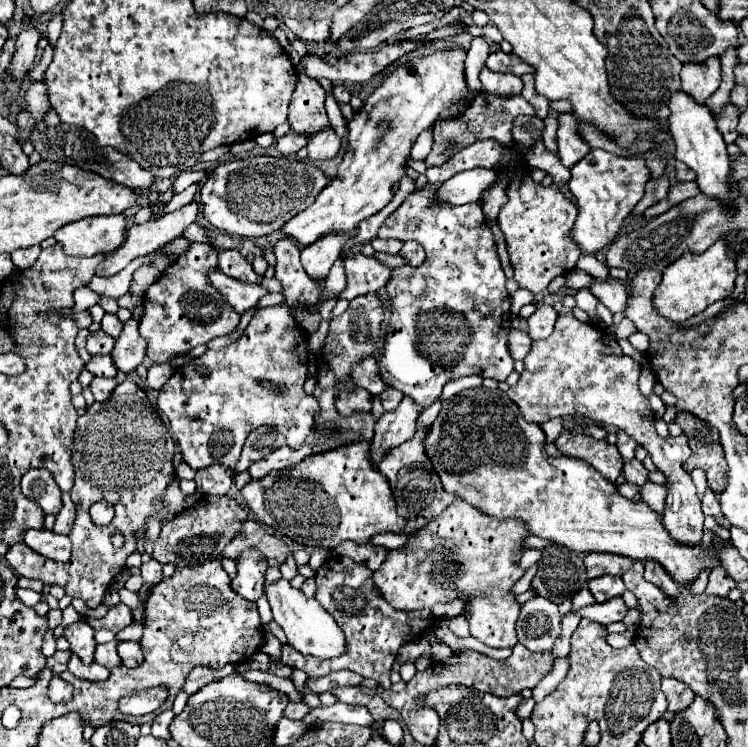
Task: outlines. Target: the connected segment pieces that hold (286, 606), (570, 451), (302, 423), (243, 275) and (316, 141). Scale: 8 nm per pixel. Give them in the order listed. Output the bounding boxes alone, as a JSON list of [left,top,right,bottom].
[[265,579,345,659],[555,431,623,483],[157,237,325,471],[219,249,261,283],[307,131,339,163]]

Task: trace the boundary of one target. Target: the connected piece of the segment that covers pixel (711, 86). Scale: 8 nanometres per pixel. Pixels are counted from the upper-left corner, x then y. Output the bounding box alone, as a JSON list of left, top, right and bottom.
[681,57,721,103]

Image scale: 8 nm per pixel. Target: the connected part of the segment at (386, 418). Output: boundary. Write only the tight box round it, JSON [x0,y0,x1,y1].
[371,395,423,463]

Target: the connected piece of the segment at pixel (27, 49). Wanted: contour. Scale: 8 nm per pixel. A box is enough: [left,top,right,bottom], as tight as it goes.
[9,15,41,83]

